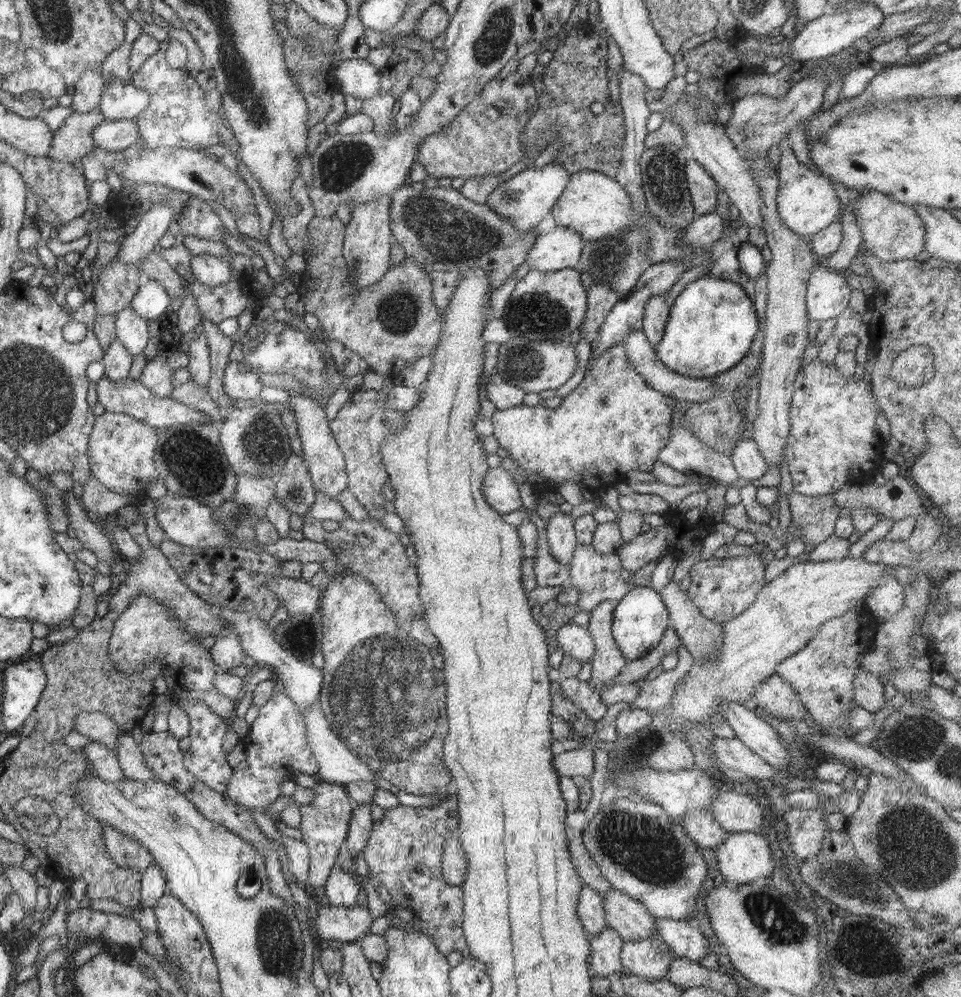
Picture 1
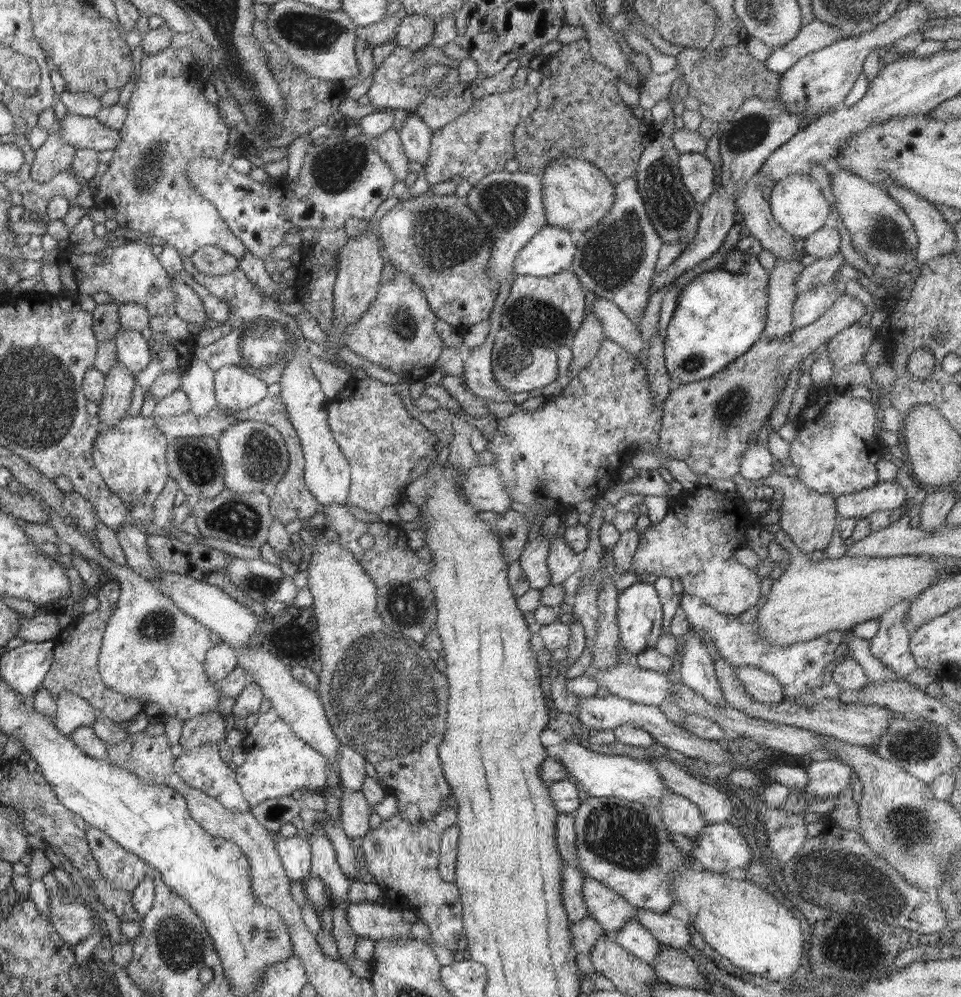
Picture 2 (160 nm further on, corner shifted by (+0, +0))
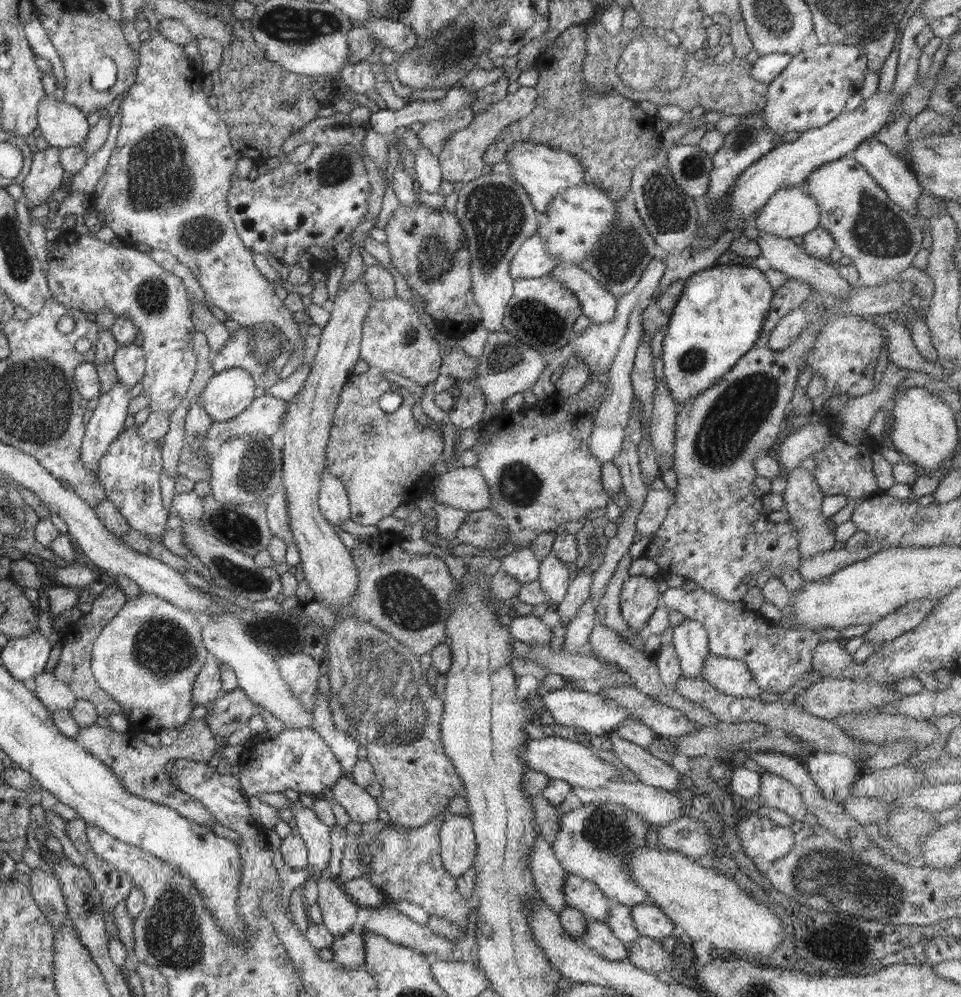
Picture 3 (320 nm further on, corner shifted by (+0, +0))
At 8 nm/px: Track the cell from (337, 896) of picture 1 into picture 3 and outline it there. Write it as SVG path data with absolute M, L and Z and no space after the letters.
M296 800L293 802L293 819L296 820L296 832L305 842L308 851L308 870L311 876L328 872L328 862L330 860L330 830L314 812L312 804L308 800Z

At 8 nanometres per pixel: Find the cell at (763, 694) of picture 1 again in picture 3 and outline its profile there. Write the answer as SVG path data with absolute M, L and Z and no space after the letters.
M708 653L703 660L701 676L722 694L755 699L762 694L748 665L741 660Z

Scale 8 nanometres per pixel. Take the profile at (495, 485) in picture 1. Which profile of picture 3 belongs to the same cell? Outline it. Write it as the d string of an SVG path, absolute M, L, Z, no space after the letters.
M456 468L436 478L436 503L468 513L490 508L492 494L487 481L476 468Z

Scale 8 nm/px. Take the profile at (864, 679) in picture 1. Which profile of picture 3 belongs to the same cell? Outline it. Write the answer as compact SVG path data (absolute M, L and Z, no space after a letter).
M839 640L822 641L813 650L813 668L824 677L843 678L845 670L854 663L852 656L840 647Z

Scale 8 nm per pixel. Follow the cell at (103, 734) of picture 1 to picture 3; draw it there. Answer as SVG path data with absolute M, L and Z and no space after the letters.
M42 671L31 681L30 687L50 712L60 709L70 711L75 705L73 690L50 672Z

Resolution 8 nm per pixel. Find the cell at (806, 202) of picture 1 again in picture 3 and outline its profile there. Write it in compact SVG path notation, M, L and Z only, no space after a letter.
M802 185L780 188L759 210L754 224L757 230L782 239L800 239L819 226L818 203Z

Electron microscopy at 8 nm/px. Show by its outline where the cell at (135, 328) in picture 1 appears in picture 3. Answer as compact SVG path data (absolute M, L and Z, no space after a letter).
M135 343L118 347L113 358L119 382L132 389L145 376L146 352Z

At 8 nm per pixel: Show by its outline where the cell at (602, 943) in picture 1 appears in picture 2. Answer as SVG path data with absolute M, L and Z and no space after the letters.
M591 917L584 918L582 922L572 923L570 935L572 936L572 948L580 958L580 962L577 962L580 972L588 974L590 971L594 971L592 961L590 961L592 946L598 942L598 938L602 938L602 936L612 938L613 935L606 934L600 924Z

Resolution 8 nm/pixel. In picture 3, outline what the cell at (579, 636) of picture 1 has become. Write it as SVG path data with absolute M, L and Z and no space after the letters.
M515 615L512 617L509 633L514 641L527 645L548 643L553 637L553 628L535 615Z

